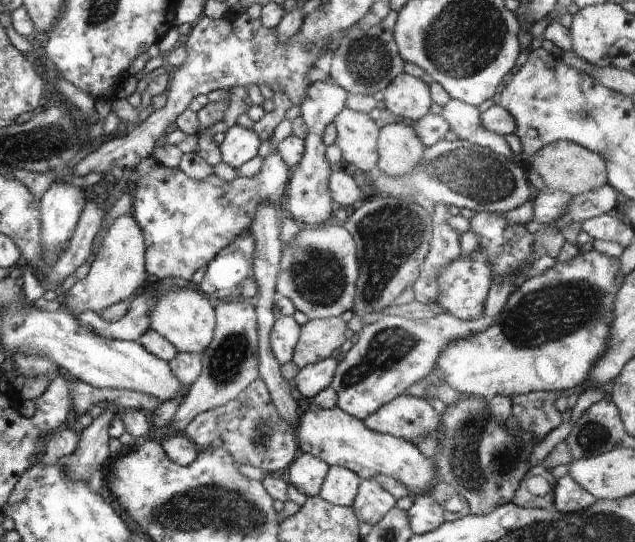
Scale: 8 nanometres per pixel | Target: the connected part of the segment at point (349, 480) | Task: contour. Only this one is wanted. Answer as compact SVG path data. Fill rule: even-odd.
M342 466L330 467L319 496L331 504L351 507L362 478Z

